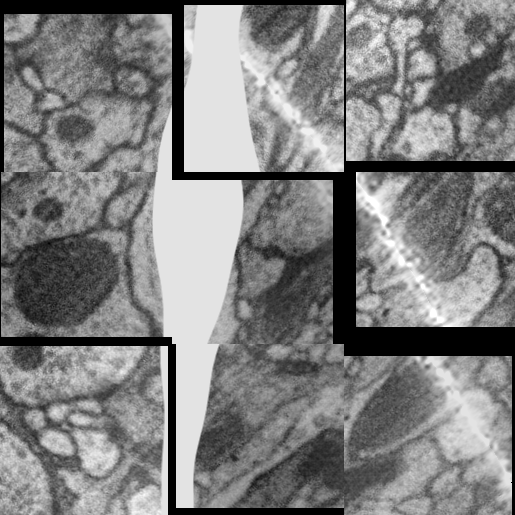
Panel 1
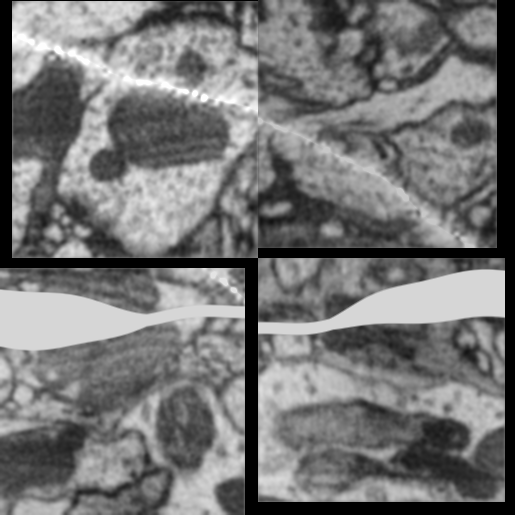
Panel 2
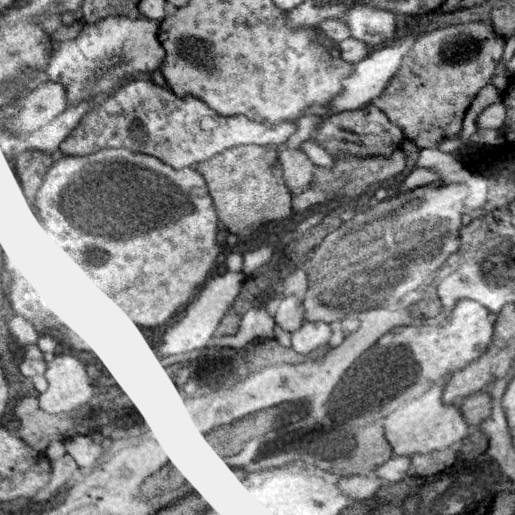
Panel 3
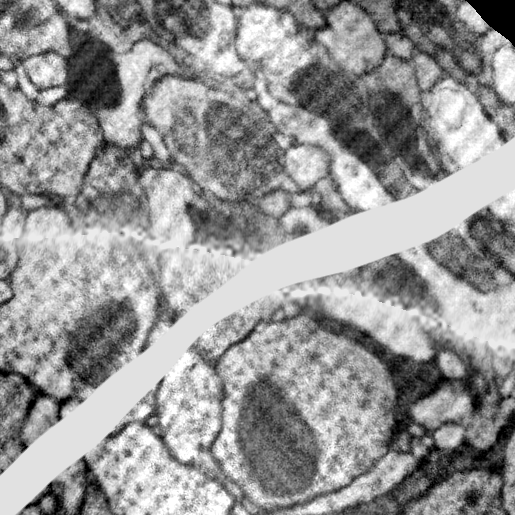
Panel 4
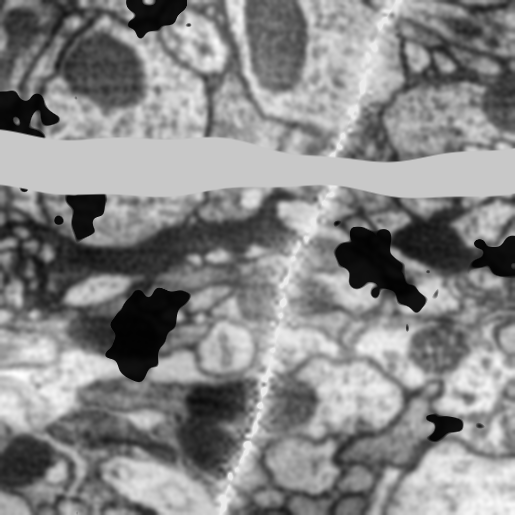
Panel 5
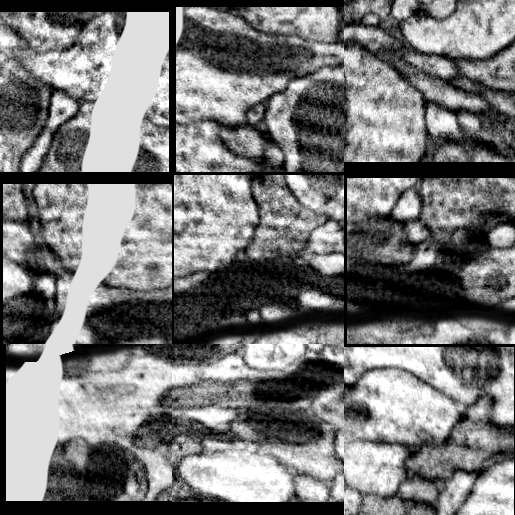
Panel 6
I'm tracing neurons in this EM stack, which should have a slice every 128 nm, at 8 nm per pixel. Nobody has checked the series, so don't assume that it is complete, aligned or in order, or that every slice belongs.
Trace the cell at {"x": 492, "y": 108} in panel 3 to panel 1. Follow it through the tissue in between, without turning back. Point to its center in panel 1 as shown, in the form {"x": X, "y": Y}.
{"x": 424, "y": 62}

